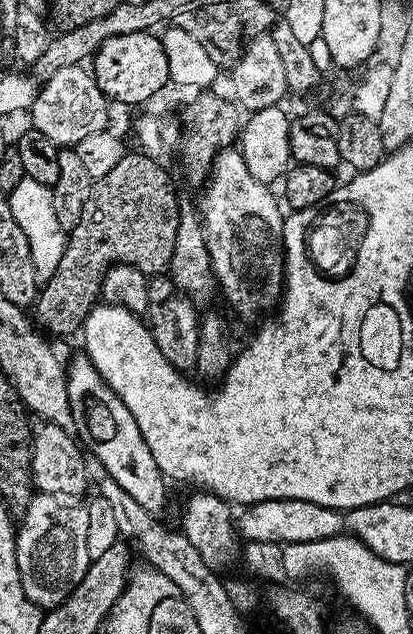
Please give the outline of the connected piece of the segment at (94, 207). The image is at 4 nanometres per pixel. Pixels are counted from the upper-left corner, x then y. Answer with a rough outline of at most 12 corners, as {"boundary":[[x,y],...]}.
{"boundary":[[127,151],[92,184],[33,317],[80,332],[109,266],[170,270],[181,212]]}

